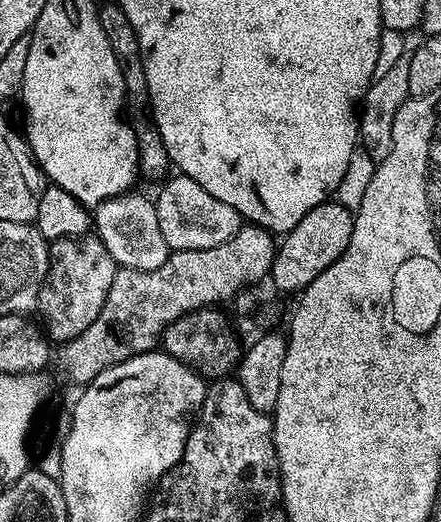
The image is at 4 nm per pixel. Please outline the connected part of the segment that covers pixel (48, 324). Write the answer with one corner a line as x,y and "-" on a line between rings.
94,233
72,239
56,239
50,244
47,275
39,290
37,312
46,334
56,344
65,344
85,333
85,329
97,321
97,313
101,313
105,297
109,297
109,285
113,285
116,270
117,265
109,249
105,249

